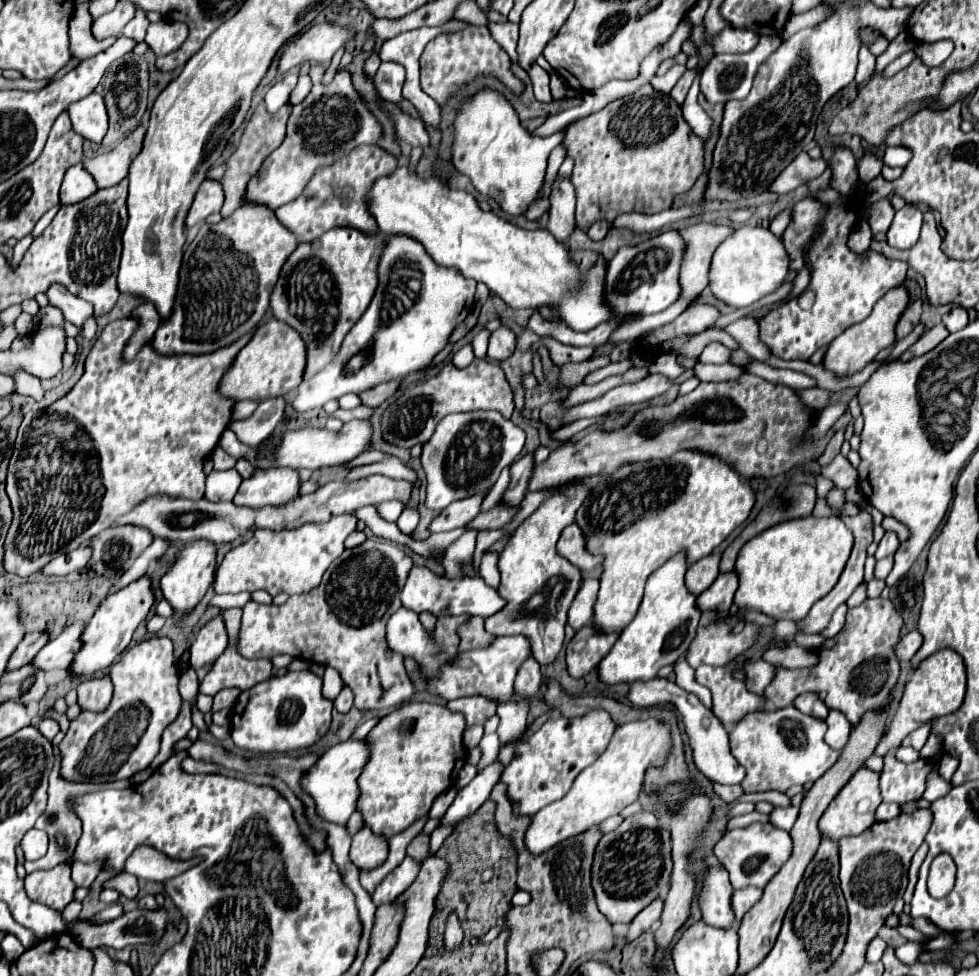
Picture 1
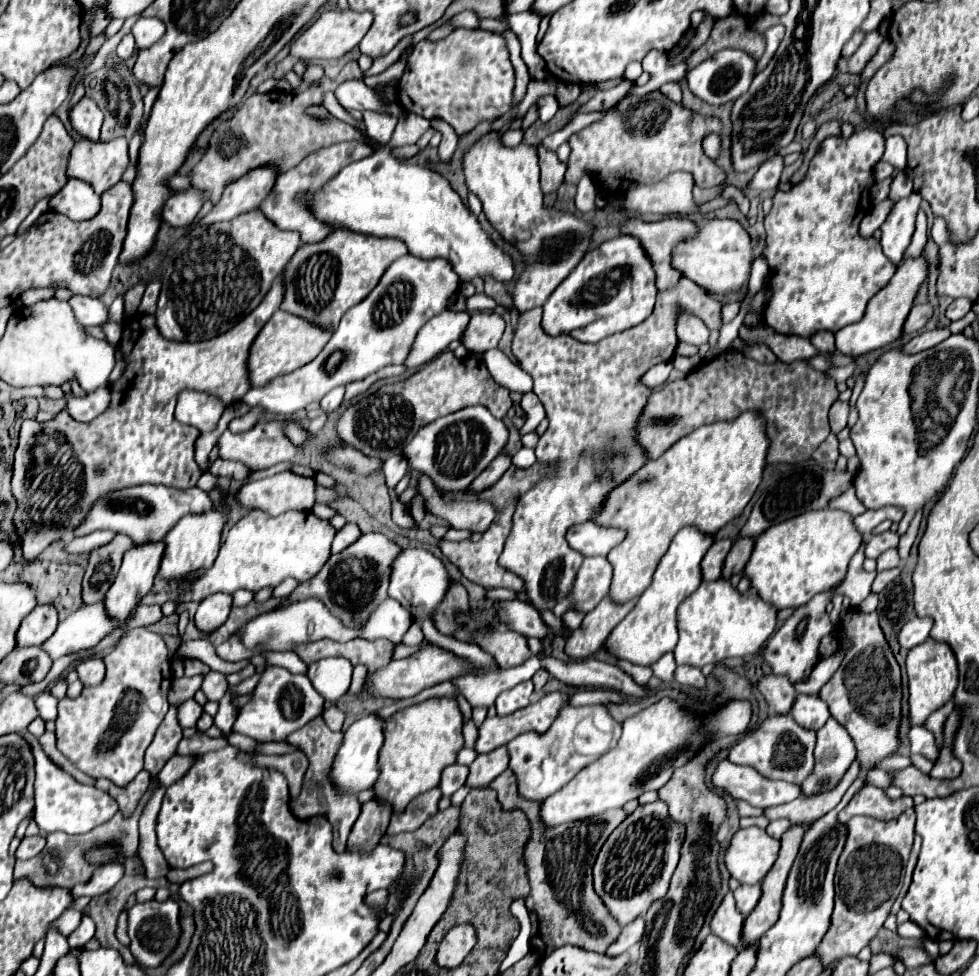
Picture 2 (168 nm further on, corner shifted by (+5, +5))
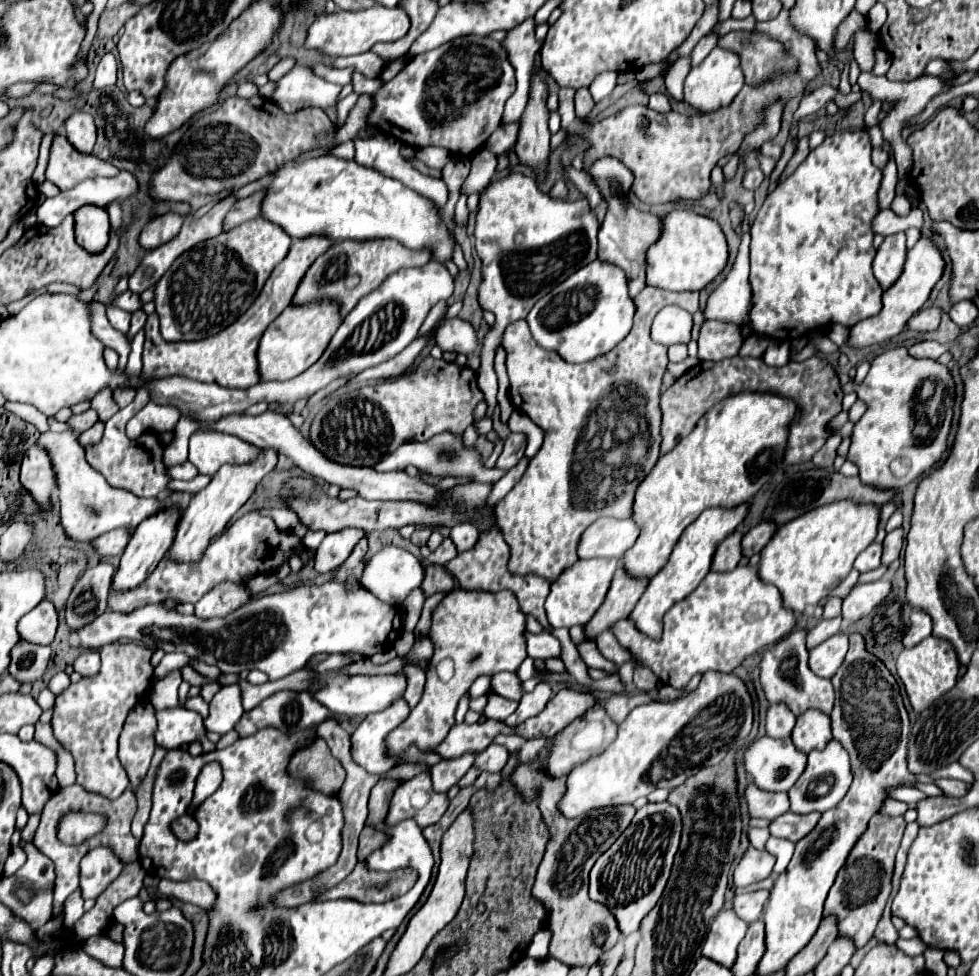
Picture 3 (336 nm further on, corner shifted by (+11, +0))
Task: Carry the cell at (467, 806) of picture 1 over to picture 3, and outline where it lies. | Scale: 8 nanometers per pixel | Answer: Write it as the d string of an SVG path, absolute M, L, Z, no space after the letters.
M492 743L488 749L484 749L482 753L476 755L474 767L480 769L480 771L486 771L486 773L498 773L498 771L504 769L506 761L508 761L506 747Z

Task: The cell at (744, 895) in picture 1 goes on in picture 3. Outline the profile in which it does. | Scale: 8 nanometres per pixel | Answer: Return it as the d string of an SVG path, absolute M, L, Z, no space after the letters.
M758 889L758 891L736 895L734 897L734 913L746 923L752 923L752 921L760 919L764 903L768 901L768 895L770 893L766 889Z

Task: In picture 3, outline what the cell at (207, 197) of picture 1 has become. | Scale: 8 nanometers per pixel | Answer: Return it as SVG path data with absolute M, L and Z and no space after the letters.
M164 213L154 217L140 233L140 245L146 249L160 247L168 243L172 237L178 235L180 227L184 223L184 217L178 213Z

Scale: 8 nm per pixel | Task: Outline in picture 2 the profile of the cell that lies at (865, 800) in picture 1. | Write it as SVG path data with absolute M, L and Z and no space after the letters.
M866 786L850 800L850 804L844 808L844 812L840 812L838 820L844 824L852 816L872 816L878 820L892 820L912 806L914 804L912 804L910 796L892 800L884 794L884 790L880 790L876 786Z

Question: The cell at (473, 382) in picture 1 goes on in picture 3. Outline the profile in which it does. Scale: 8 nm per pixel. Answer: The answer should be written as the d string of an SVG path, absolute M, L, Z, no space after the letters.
M428 359L422 367L372 387L332 397L314 417L310 441L336 463L374 467L406 441L426 441L442 431L462 433L472 423L472 409L484 401L470 367Z

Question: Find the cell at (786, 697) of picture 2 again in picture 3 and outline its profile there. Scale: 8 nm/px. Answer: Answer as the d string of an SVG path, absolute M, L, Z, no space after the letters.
M768 705L766 733L770 737L780 737L780 739L790 737L794 723L796 723L796 717L794 713L790 713L790 709L786 709L786 705Z

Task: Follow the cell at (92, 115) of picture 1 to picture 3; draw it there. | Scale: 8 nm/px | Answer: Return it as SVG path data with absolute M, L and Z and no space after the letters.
M76 111L66 119L66 137L68 141L82 153L90 153L96 141L96 129L94 129L94 119L90 113Z

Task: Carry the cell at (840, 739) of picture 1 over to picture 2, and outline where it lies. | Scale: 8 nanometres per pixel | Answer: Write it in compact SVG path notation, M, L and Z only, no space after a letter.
M830 718L818 732L818 742L814 750L814 770L802 782L802 794L814 796L836 788L854 758L856 748L852 738L840 724L836 724L836 720Z

